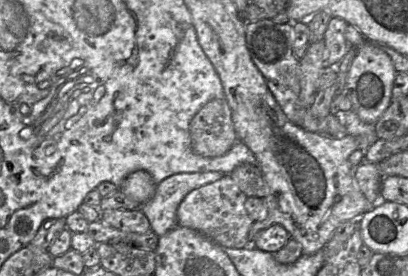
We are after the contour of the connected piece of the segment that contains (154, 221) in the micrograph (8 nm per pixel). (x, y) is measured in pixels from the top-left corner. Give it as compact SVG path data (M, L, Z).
M217 171L177 173L159 182L154 196L140 207L148 218L152 231L160 237L174 228L178 224L177 209L183 198L192 190L217 181L223 175L223 173Z

